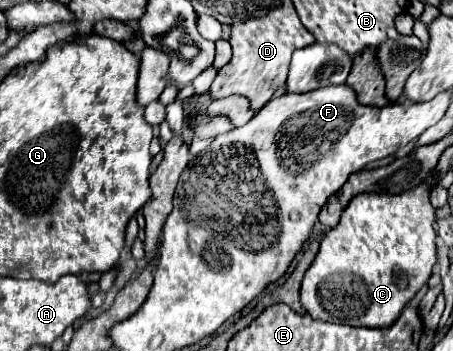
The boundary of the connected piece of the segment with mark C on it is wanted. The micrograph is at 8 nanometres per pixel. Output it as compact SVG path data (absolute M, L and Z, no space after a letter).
M419 185L399 195L387 193L361 193L355 195L345 207L341 221L331 227L321 249L303 277L303 307L313 319L331 323L349 323L363 327L389 327L401 315L403 307L427 283L437 263L435 247L435 209L429 203L429 189Z

